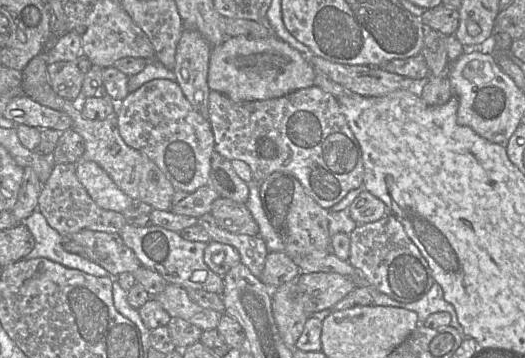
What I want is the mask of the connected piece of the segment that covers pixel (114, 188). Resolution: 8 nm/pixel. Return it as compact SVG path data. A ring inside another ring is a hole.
M80 159L75 167L78 180L100 208L122 214L133 203L95 162Z

